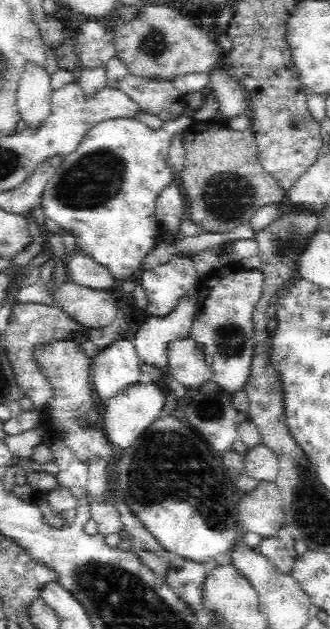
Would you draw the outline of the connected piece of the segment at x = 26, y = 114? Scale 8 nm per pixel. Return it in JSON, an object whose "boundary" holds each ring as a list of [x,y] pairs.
{"boundary":[[[31,59],[23,63],[23,77],[19,85],[19,113],[27,127],[39,125],[51,111],[51,73]]]}

